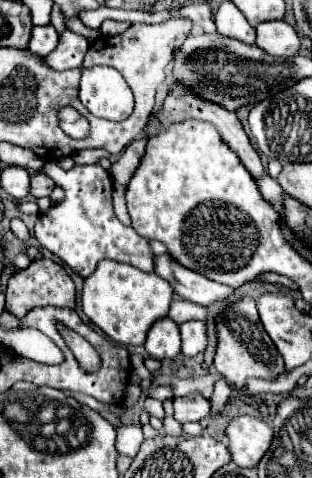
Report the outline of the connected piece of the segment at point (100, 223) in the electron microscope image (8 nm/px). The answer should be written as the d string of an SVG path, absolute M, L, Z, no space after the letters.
M47 160L43 172L65 190L63 202L53 204L45 214L39 214L35 222L35 238L43 248L59 256L71 270L75 270L83 278L87 278L103 258L153 272L155 254L149 248L149 240L139 236L131 226L123 226L115 216L111 198L113 180L109 172L101 168L101 164L73 166L65 172L57 166L57 160Z

